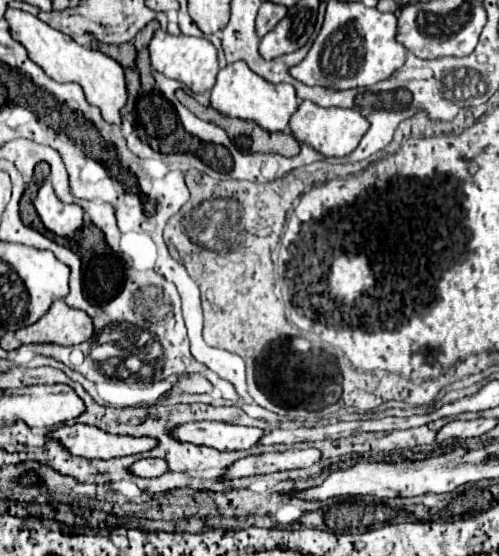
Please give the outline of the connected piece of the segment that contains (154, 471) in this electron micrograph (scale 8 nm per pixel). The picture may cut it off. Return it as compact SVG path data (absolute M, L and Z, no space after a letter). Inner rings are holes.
M157 458L139 460L139 462L129 466L129 472L133 476L139 476L139 478L155 478L155 476L161 476L165 470L167 470L167 462L165 460L157 460Z

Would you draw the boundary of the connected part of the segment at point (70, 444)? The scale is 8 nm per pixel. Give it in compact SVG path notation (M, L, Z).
M87 424L61 426L57 430L51 430L47 436L59 442L71 456L81 456L87 460L123 458L123 456L147 452L157 446L157 440L153 438L113 436Z

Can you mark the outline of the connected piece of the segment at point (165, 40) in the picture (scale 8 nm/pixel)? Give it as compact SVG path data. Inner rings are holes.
M157 30L153 40L149 42L149 52L151 52L151 68L161 72L167 78L183 82L187 92L205 94L213 88L219 66L217 66L217 50L207 38L193 38L193 36L183 36L183 34L171 36L163 30Z

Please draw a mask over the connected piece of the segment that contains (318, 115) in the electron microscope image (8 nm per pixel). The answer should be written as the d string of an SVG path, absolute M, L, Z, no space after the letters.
M305 100L297 108L297 112L291 116L289 128L291 128L291 134L301 144L309 144L321 156L325 156L325 158L343 158L343 156L349 156L357 148L363 134L369 130L369 122L361 116L359 110L321 108L321 106L315 106L313 102Z

